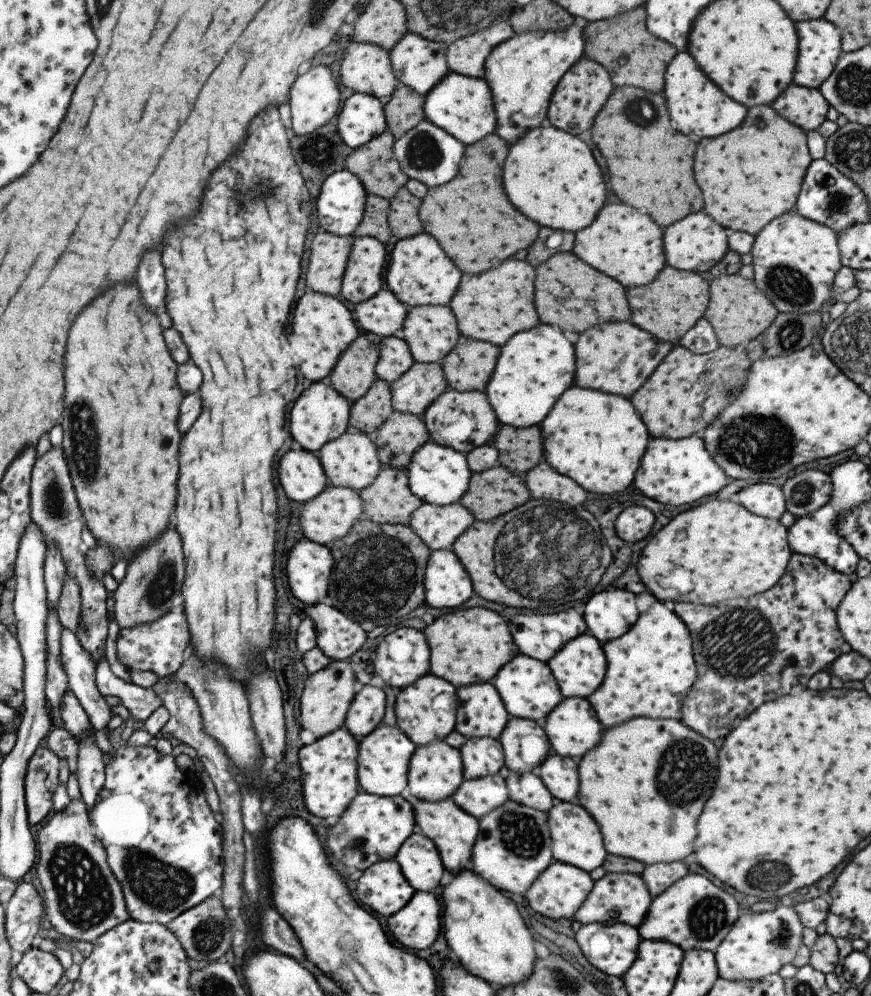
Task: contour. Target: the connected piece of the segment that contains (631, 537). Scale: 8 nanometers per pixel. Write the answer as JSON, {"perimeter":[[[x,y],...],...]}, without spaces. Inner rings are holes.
{"perimeter":[[[643,506],[624,508],[614,518],[614,531],[623,542],[634,543],[649,534],[655,522],[652,511]]]}

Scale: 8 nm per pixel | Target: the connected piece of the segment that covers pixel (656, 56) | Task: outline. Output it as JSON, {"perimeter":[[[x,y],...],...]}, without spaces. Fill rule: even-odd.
{"perimeter":[[[637,7],[629,12],[624,12],[608,19],[586,23],[582,28],[582,39],[584,40],[583,56],[589,57],[591,60],[599,63],[603,68],[606,68],[613,87],[625,85],[639,87],[640,89],[652,93],[662,91],[665,67],[679,51],[674,45],[653,36],[647,30],[645,21],[645,9],[643,7]]]}

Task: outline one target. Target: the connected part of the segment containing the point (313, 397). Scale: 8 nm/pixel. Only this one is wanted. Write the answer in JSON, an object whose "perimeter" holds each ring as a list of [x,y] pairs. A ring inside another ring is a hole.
{"perimeter":[[[326,381],[310,384],[299,398],[291,412],[291,434],[301,448],[317,453],[326,443],[342,435],[347,428],[347,416],[350,416],[347,400]]]}

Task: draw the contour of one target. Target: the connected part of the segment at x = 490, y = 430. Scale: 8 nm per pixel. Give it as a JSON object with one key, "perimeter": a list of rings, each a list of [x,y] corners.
{"perimeter":[[[448,387],[425,408],[419,418],[426,428],[429,440],[465,455],[472,448],[491,443],[499,425],[493,411],[484,391],[456,391]]]}

